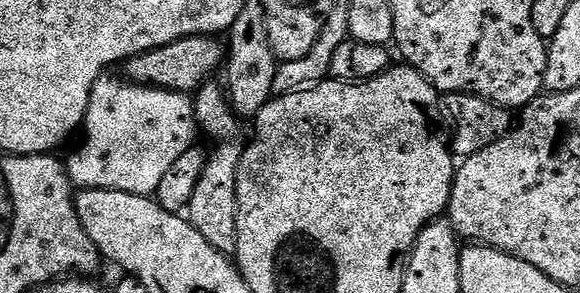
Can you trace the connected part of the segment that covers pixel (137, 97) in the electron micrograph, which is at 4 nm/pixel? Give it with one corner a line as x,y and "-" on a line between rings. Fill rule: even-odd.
110,76
99,77
92,87
90,106
84,122
86,138
83,139
82,146
71,155
70,161
65,162
66,171
71,182
79,190
111,189
141,197
157,194
160,182
163,181
165,173
176,164
176,159
180,159
184,151
195,148
196,122
193,100
185,93
150,89
147,85
135,85
125,79
117,81

